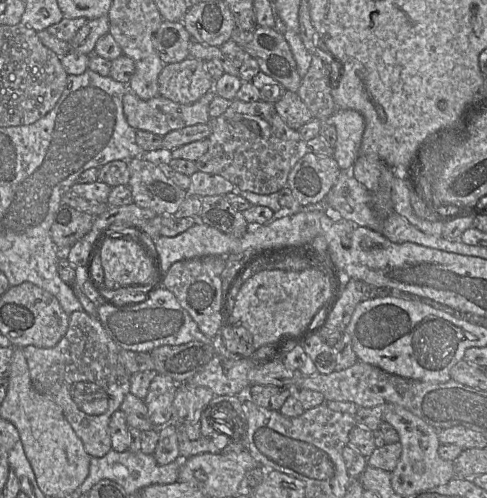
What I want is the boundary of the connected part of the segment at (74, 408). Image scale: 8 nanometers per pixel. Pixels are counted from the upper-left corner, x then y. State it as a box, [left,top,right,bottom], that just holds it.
[22,311,131,458]

